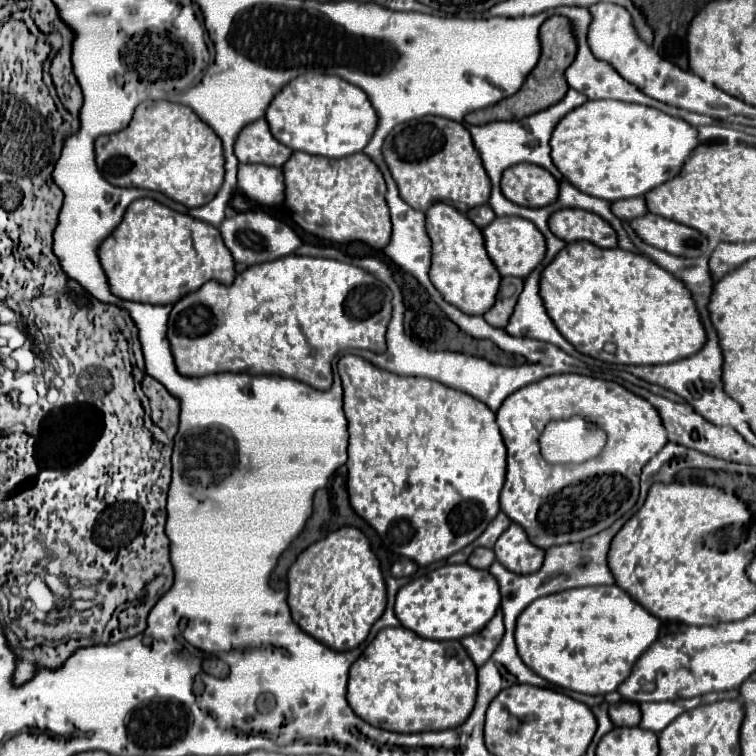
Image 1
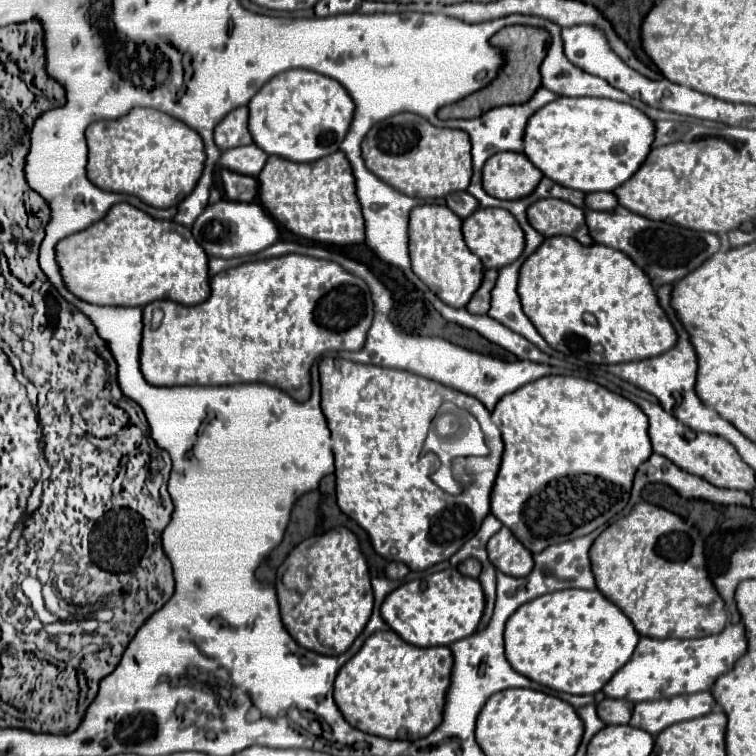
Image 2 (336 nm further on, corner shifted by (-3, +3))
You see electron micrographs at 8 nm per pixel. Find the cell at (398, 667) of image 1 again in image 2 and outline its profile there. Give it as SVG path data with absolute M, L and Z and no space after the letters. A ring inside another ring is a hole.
M394 631L372 633L362 649L340 667L334 701L344 719L370 735L416 741L430 735L442 721L442 705L450 685L452 653L448 647L414 647Z

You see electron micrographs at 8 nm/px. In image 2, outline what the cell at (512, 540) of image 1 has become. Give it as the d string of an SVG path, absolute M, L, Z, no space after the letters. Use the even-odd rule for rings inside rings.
M506 527L488 541L488 559L498 571L510 577L526 577L534 565L532 553L528 553L528 549L524 549Z

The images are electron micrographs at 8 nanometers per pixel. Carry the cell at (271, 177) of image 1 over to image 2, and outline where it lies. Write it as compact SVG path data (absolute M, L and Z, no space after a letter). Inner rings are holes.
M246 145L246 147L232 147L232 149L224 151L220 155L220 165L224 165L230 171L236 171L236 173L256 177L256 173L260 173L260 169L264 167L266 159L268 159L268 155L264 151L260 151L258 147Z

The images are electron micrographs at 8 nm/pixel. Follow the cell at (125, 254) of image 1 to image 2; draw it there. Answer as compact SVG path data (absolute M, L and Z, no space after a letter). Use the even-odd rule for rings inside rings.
M128 203L114 205L104 219L76 235L62 239L56 245L56 263L68 291L92 305L144 307L156 299L198 305L200 301L208 299L208 255L200 249L200 245L196 245L196 241L192 241L190 229L174 221L156 221Z

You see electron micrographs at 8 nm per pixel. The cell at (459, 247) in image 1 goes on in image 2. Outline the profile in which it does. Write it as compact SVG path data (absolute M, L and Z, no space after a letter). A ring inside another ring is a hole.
M418 205L410 211L408 249L412 271L428 285L428 289L450 307L466 307L472 293L480 287L484 267L482 261L466 247L462 237L462 219L446 205Z

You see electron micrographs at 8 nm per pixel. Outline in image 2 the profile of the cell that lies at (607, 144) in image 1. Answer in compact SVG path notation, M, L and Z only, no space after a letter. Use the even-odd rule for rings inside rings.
M558 97L552 103L538 109L526 123L524 129L524 155L542 171L544 177L584 193L590 191L614 191L618 185L628 181L646 155L652 149L654 123L636 107L628 103L618 103L612 99L596 97Z

